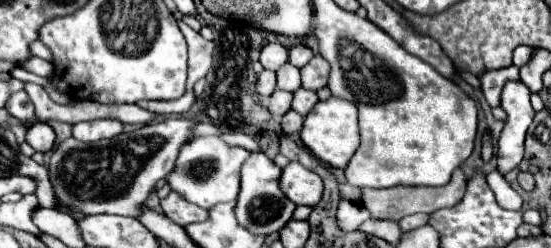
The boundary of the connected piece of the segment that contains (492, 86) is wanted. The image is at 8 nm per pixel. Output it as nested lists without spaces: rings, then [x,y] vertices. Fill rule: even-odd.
[[[517,66],[483,72],[479,76],[479,82],[481,82],[481,92],[483,92],[485,100],[489,102],[489,106],[499,106],[499,96],[501,96],[503,84],[507,80],[517,80],[517,78],[519,78],[519,68]]]

